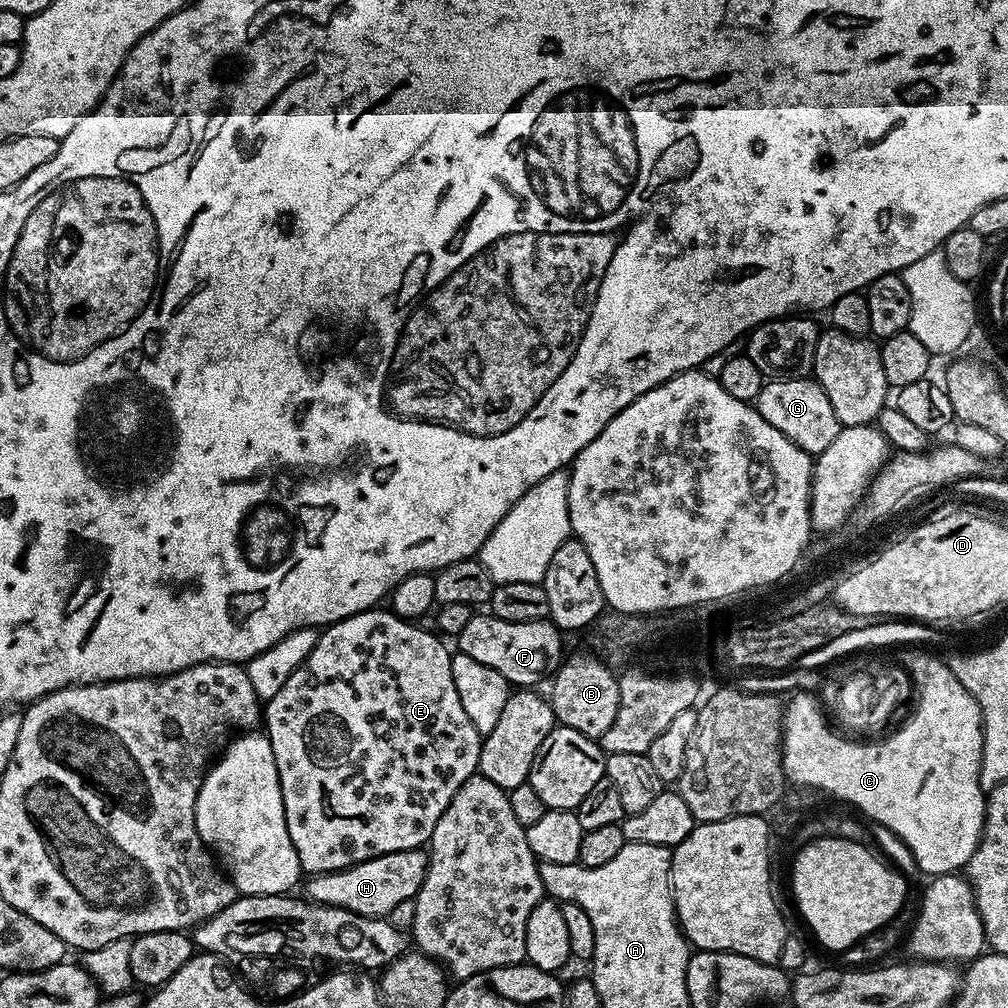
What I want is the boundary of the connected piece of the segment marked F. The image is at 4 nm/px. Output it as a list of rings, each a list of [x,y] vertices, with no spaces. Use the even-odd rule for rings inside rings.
[[[474,614],[470,618],[470,623],[462,629],[462,634],[458,637],[458,644],[460,644],[458,645],[458,651],[462,654],[466,654],[470,658],[474,658],[477,662],[482,662],[482,666],[490,666],[490,670],[498,670],[498,674],[502,674],[502,678],[506,678],[509,685],[536,686],[536,683],[538,683],[543,676],[547,676],[547,678],[551,677],[562,663],[562,655],[560,656],[560,651],[563,650],[564,644],[560,641],[560,636],[562,636],[561,629],[557,628],[556,625],[552,623],[551,619],[539,620],[538,622],[506,622],[502,618],[498,618],[491,614],[485,614],[485,616]]]

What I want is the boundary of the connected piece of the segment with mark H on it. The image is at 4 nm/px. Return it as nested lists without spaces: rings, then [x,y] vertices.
[[[411,848],[401,852],[391,852],[375,856],[369,860],[364,860],[360,864],[355,864],[349,868],[343,868],[341,872],[321,872],[313,875],[308,884],[307,899],[313,904],[325,904],[331,908],[345,908],[359,916],[374,916],[377,918],[387,918],[390,910],[398,906],[398,902],[415,900],[422,882],[426,878],[428,869],[428,852],[424,848]]]

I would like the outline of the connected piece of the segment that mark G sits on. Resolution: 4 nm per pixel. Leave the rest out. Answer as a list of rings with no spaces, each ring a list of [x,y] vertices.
[[[772,378],[765,383],[758,394],[754,406],[774,426],[774,430],[782,430],[790,442],[794,442],[802,450],[810,454],[819,454],[834,442],[841,430],[841,424],[834,414],[834,406],[830,406],[830,398],[822,390],[822,386],[812,378]]]

